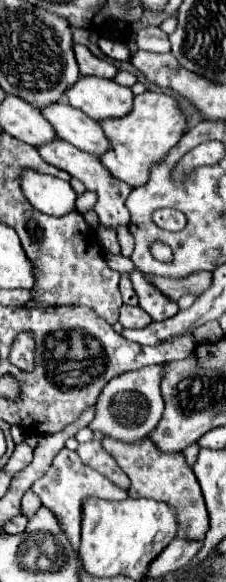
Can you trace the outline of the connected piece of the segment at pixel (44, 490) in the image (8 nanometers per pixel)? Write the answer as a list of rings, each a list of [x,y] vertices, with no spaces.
[[[64,448],[58,452],[58,456],[54,458],[50,470],[38,478],[30,490],[40,498],[40,502],[50,508],[56,518],[60,520],[62,528],[66,530],[70,542],[74,548],[78,548],[80,544],[80,512],[82,512],[82,500],[88,496],[98,496],[98,498],[106,498],[106,500],[124,500],[128,498],[126,490],[120,490],[118,486],[114,486],[110,480],[106,480],[102,474],[94,472],[92,468],[86,468],[80,458],[76,456],[76,452]]]

